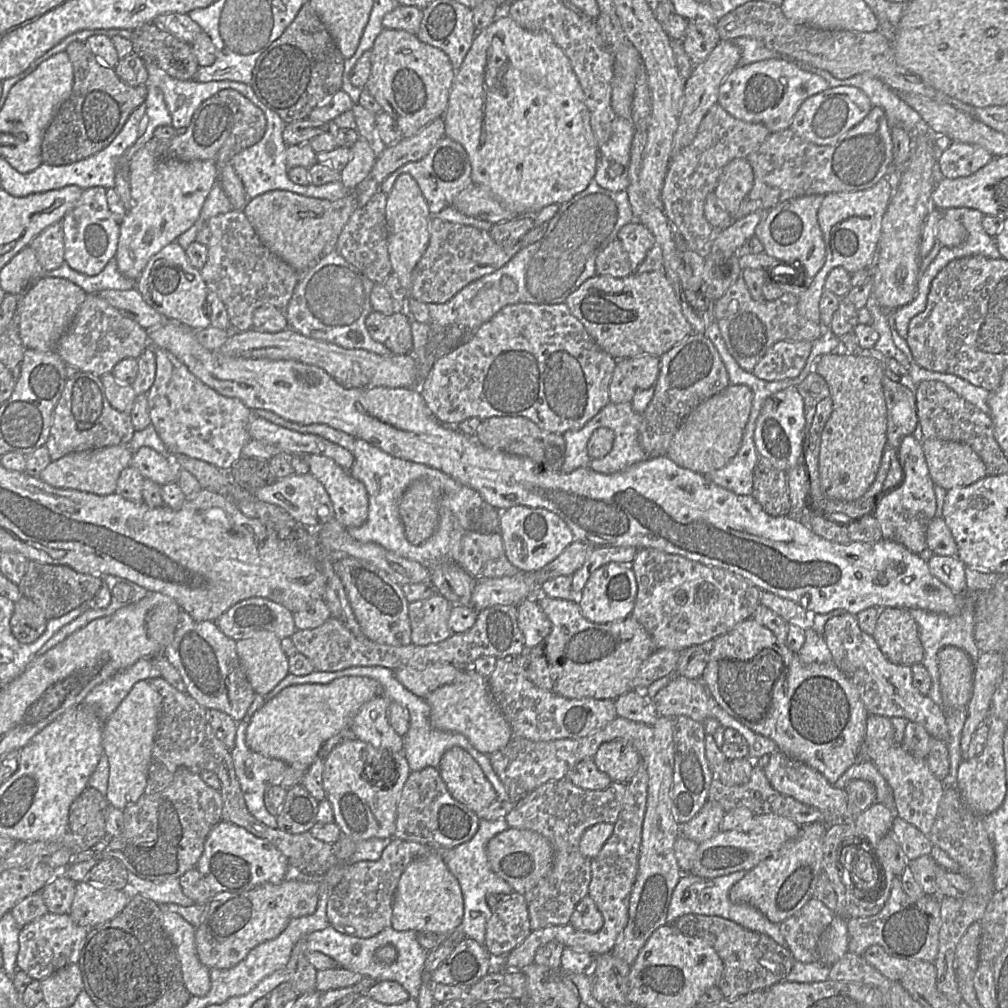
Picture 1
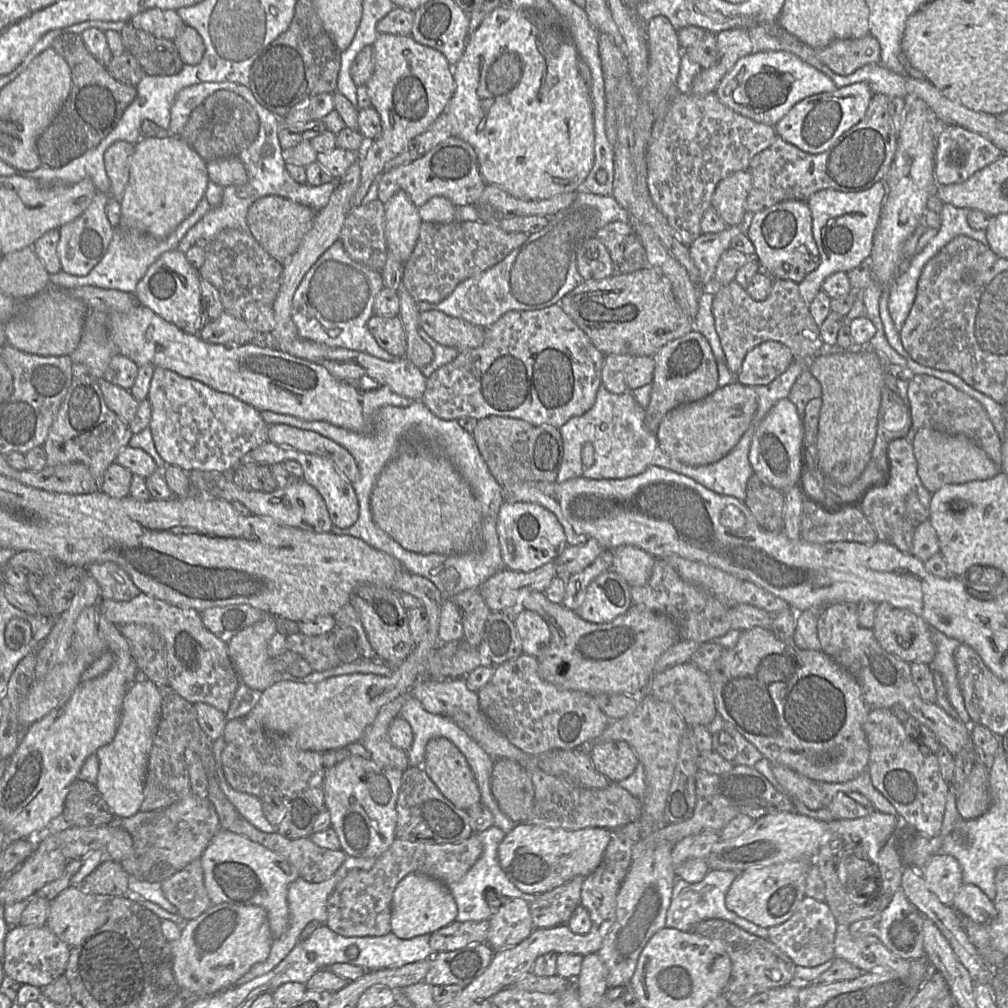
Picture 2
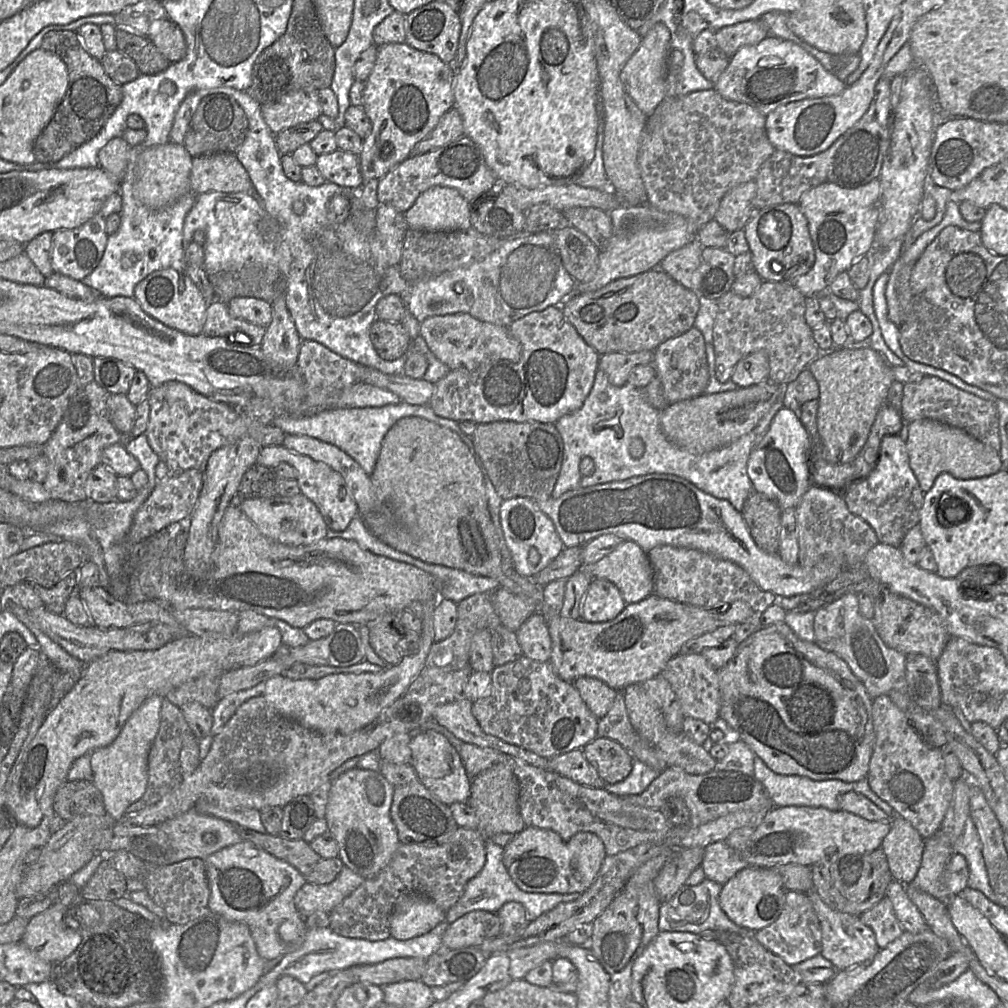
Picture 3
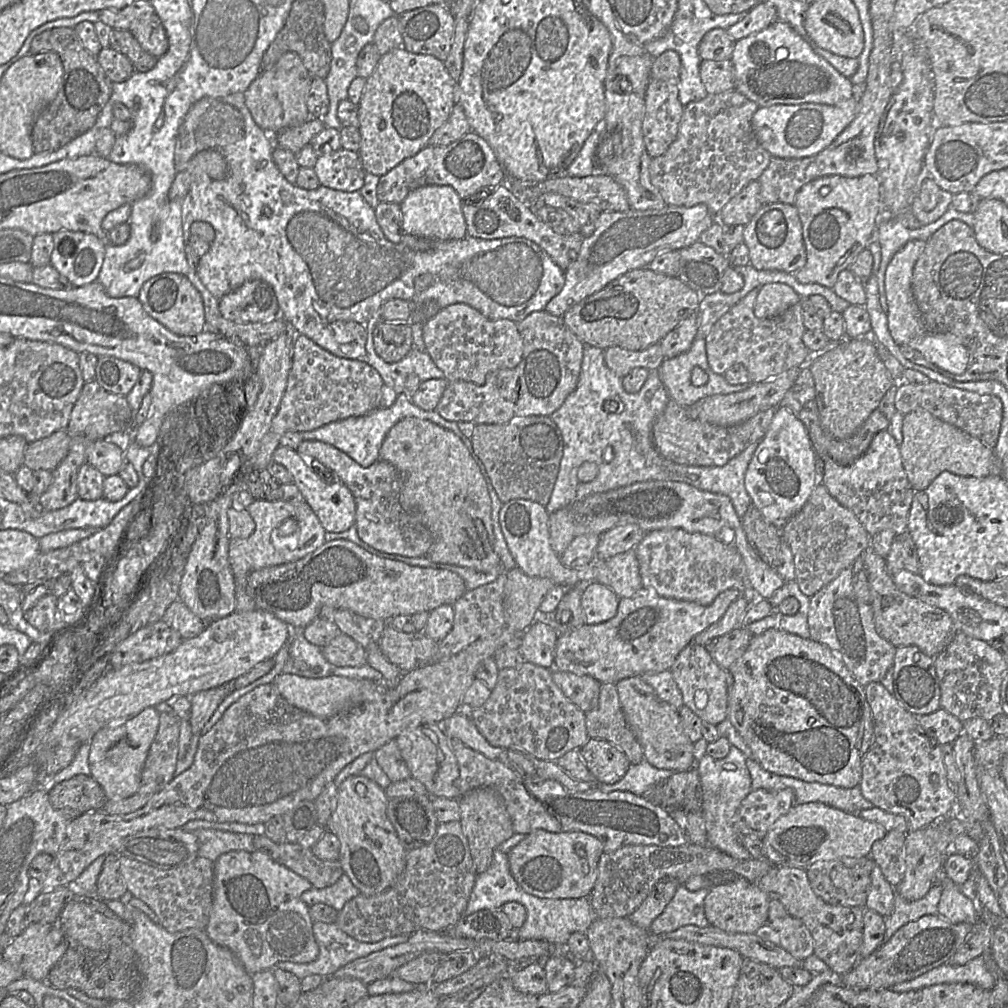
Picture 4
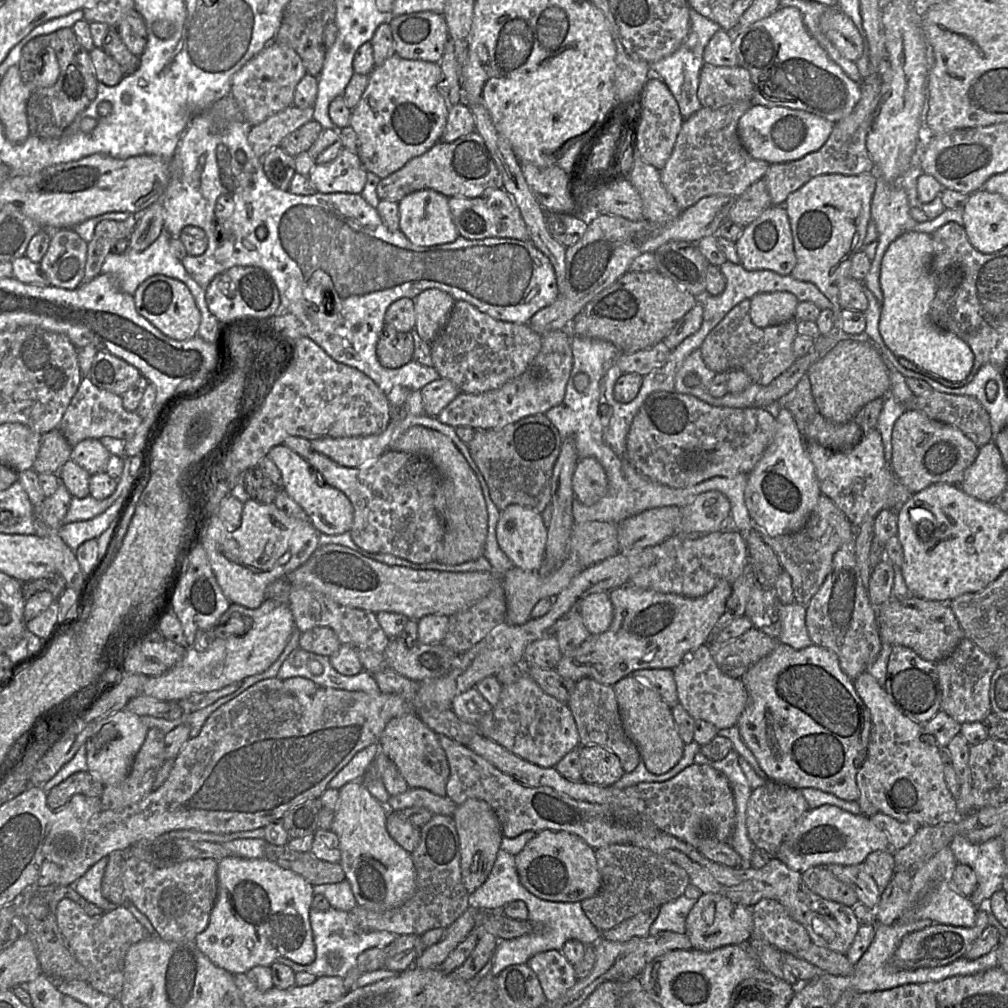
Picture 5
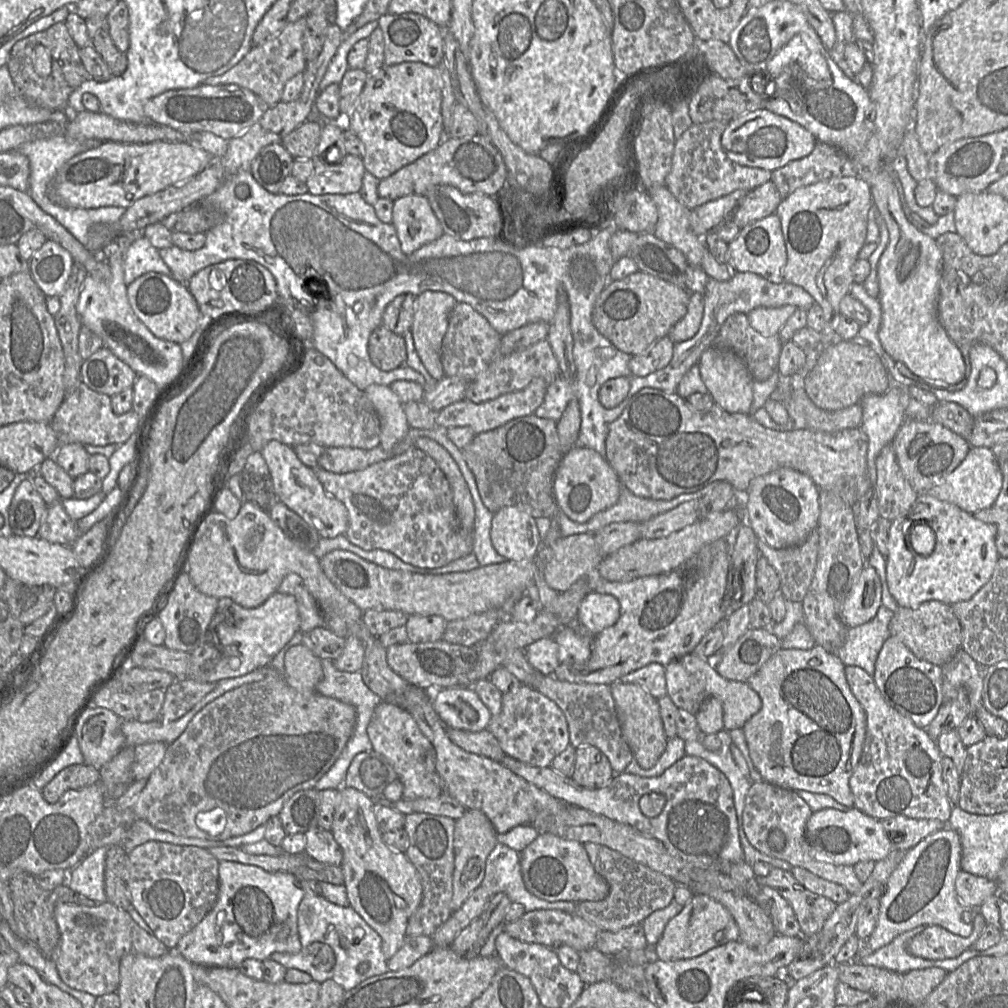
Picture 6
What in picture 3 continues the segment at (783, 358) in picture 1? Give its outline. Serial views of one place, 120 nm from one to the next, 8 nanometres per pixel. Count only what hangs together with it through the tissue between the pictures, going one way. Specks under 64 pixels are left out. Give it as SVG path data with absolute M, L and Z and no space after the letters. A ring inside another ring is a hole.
M753 352L740 359L731 375L738 387L748 387L769 380L770 366L764 352Z

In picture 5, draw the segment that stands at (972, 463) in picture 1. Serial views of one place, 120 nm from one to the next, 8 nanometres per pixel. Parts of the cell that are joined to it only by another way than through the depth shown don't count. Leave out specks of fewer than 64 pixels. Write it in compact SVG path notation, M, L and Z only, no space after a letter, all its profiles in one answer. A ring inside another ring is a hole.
M907 409L893 428L890 467L913 494L935 483L959 485L978 452L979 447L958 428L931 419L918 410Z

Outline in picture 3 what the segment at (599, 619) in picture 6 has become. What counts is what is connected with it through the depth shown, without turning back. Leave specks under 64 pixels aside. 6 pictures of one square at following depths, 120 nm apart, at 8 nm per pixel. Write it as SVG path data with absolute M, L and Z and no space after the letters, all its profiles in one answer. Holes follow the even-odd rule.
M593 579L582 602L581 619L590 623L606 623L625 608L620 590L605 579Z

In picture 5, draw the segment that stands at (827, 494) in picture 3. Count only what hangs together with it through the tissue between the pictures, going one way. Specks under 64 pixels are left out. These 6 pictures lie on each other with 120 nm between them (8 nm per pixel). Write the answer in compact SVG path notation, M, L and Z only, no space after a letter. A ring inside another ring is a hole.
M821 494L805 526L798 532L779 536L768 536L761 529L758 534L777 555L782 569L790 575L794 601L807 607L812 597L819 590L830 573L835 553L843 544L856 537L856 528L830 498Z

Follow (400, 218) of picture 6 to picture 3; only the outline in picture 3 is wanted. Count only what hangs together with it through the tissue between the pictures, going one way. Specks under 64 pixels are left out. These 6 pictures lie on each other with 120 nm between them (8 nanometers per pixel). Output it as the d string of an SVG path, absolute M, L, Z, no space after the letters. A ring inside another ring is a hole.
M432 186L404 212L410 229L463 230L471 227L470 203L455 188Z

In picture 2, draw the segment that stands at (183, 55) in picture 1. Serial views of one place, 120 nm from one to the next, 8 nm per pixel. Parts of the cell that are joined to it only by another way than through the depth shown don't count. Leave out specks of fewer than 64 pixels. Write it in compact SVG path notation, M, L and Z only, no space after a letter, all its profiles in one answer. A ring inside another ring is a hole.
M126 23L120 32L125 50L133 55L149 76L172 76L184 67L173 40L157 38Z

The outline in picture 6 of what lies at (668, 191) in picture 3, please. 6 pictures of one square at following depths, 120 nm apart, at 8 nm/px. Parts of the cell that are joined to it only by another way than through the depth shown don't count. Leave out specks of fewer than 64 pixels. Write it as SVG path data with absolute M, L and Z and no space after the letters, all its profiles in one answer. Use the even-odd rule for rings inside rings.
M710 121L692 124L675 142L665 185L678 201L691 210L738 190L752 191L771 180L772 171L740 165L726 155L721 137L728 123Z

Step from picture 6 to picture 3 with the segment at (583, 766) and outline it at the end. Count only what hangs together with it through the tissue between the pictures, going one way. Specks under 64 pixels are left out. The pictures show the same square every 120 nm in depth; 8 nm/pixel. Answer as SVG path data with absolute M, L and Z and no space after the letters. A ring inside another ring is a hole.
M596 737L586 744L582 751L606 784L621 782L632 770L633 755L615 740Z

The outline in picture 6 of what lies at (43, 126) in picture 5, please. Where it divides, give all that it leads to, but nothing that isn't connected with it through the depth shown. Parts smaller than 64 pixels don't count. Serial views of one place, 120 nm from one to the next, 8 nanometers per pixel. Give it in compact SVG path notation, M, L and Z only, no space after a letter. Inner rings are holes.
M59 22L45 31L18 41L11 49L6 67L17 90L31 106L62 111L68 105L70 95L83 82L90 79L90 75L81 61L79 50L80 48L74 42L65 23ZM39 45L46 47L51 55L52 69L47 77L40 77L34 69L33 53Z

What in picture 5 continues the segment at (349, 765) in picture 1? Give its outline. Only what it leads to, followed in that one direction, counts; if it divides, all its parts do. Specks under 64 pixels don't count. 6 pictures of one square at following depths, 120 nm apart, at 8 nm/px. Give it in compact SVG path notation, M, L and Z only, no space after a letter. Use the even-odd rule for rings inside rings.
M360 780L339 789L339 801L331 824L340 844L339 861L350 883L357 905L382 912L402 905L414 893L416 870L411 853L389 835L386 828L388 808L375 799Z

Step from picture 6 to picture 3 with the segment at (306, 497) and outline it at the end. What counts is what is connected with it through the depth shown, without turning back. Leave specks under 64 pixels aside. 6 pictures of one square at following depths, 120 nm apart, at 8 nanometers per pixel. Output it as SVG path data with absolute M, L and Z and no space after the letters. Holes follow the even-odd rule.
M283 445L263 447L257 462L271 469L281 462L286 462L293 466L297 471L295 479L298 482L300 493L317 506L328 529L343 531L348 527L351 520L358 515L357 503L342 476L326 463L292 452Z

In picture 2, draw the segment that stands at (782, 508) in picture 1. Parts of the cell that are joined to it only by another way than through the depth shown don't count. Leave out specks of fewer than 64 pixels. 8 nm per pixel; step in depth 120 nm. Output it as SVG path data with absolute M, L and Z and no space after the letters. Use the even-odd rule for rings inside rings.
M752 474L746 488L745 504L759 526L770 532L783 528L785 494Z

